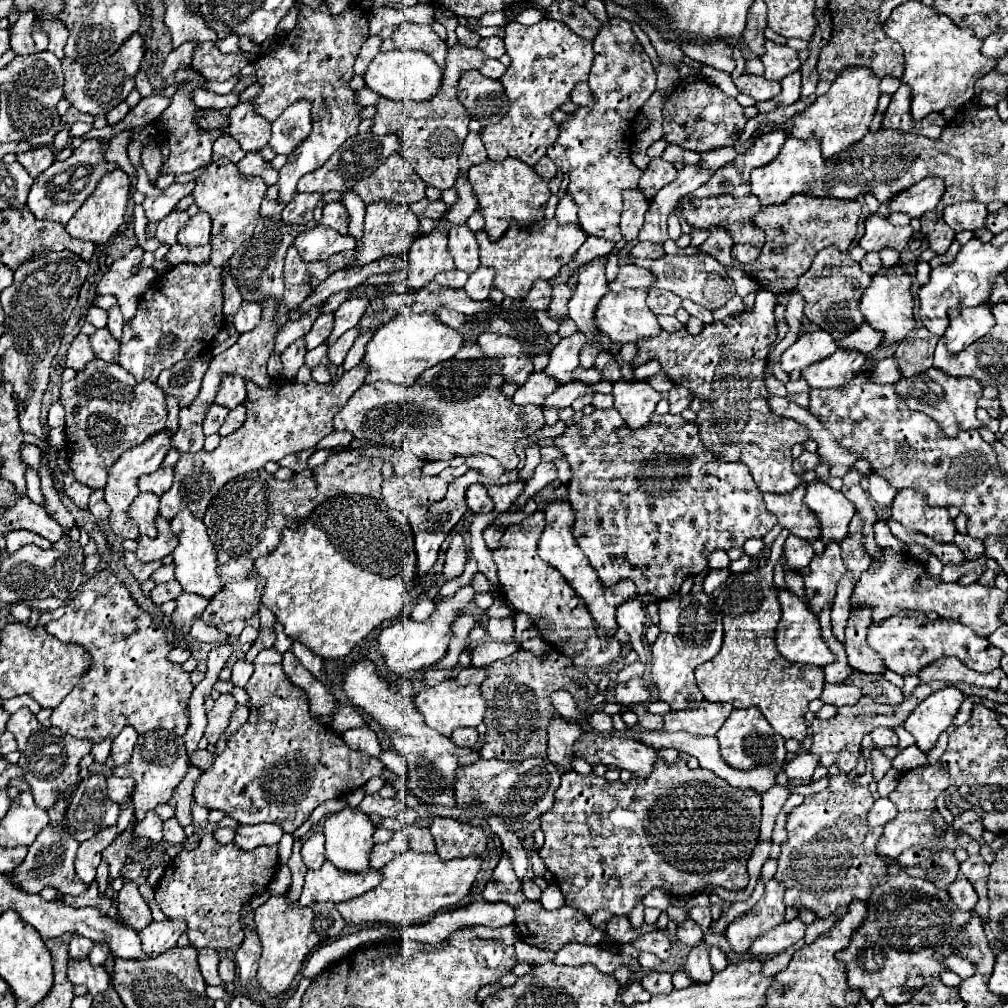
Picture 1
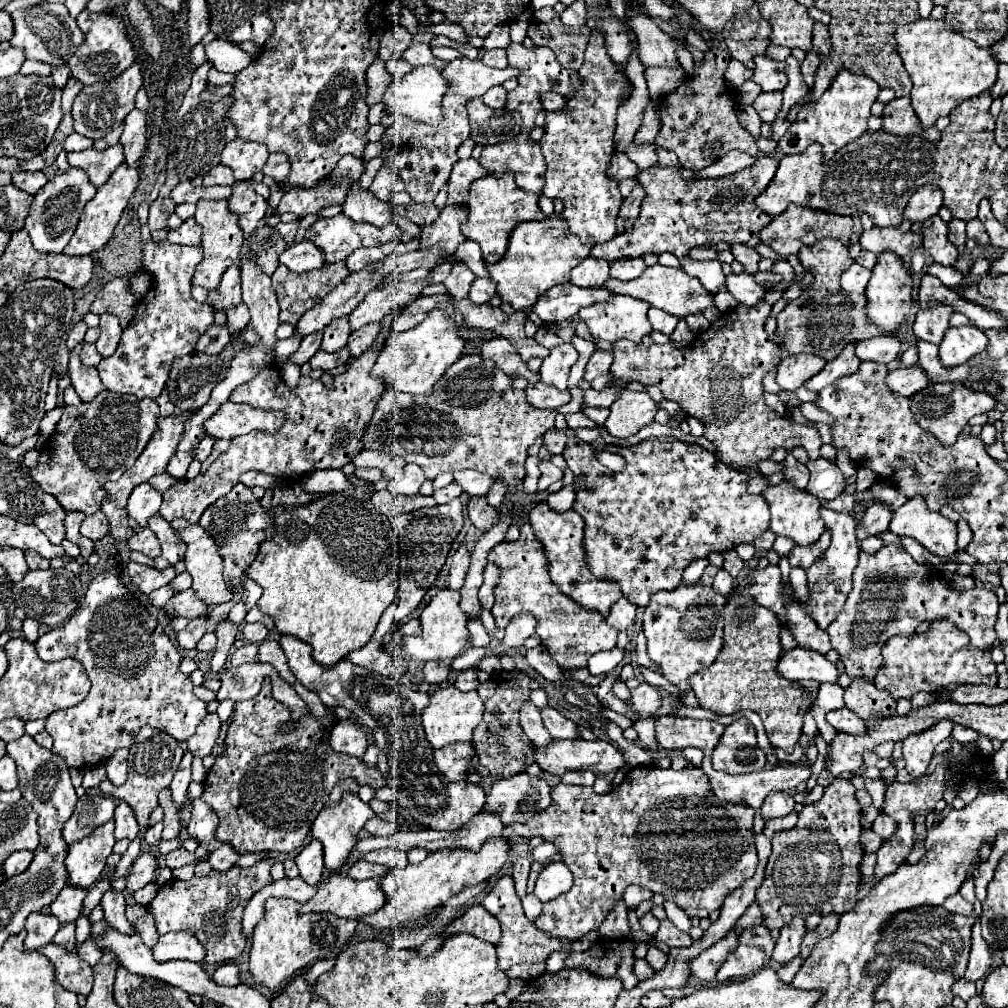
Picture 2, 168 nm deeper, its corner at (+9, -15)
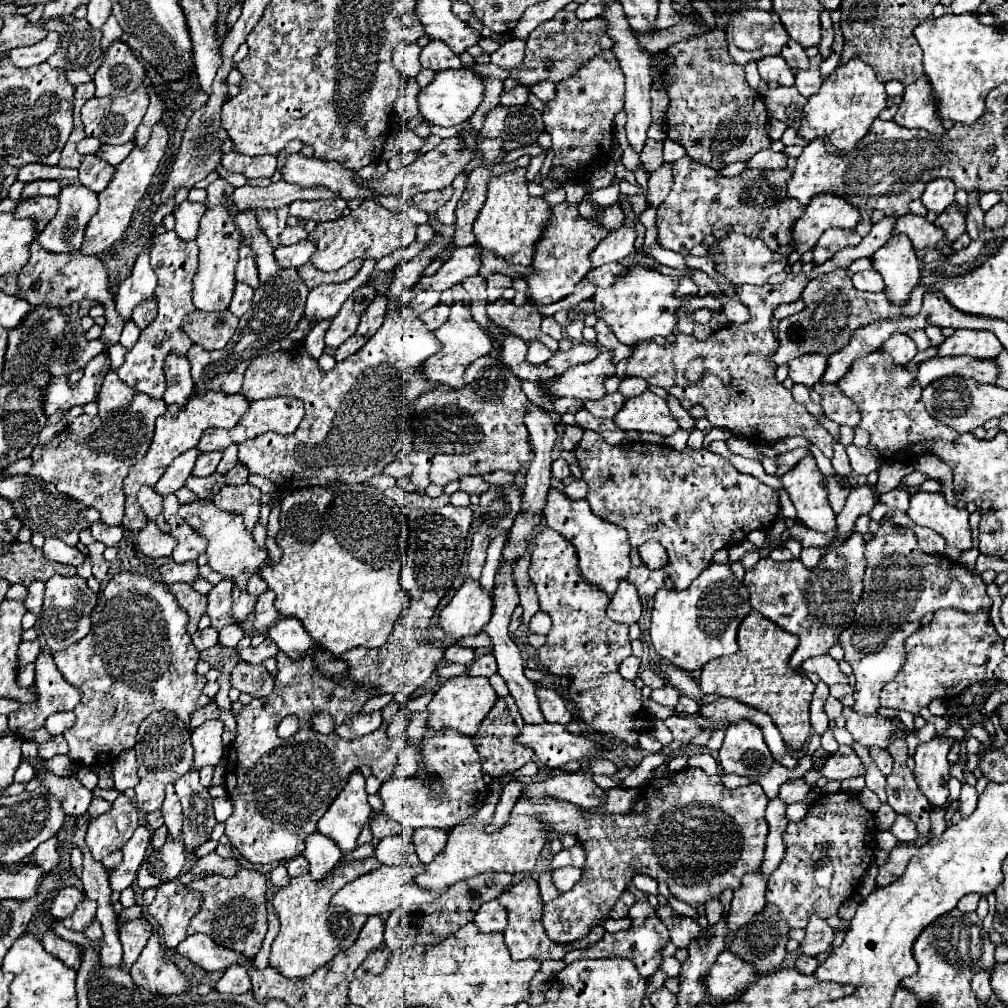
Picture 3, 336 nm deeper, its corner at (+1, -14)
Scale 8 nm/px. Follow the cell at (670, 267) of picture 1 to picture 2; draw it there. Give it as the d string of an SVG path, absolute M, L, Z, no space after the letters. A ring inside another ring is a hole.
M654 265L648 267L644 271L644 275L630 279L630 281L620 281L620 279L610 279L606 285L606 289L618 293L618 295L630 295L634 299L646 301L652 307L664 309L676 317L688 317L688 315L700 315L704 309L714 305L714 297L704 289L704 285L700 283L700 279L690 277L684 269L676 269L676 267L664 267L664 265Z

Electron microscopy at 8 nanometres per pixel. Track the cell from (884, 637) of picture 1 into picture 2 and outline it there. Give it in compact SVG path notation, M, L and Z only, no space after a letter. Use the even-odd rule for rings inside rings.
M936 621L926 633L914 633L910 637L892 637L882 647L884 665L874 677L874 683L888 689L894 699L910 699L916 691L936 693L940 687L952 687L956 683L984 683L996 685L996 665L990 651L968 647L968 637L950 621Z

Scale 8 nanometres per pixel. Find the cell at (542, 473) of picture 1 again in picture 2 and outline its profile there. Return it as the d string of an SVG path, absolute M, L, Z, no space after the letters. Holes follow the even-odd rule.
M542 461L540 471L542 471L542 475L540 475L540 481L538 481L538 491L546 491L552 483L562 479L562 469L552 465L550 461Z

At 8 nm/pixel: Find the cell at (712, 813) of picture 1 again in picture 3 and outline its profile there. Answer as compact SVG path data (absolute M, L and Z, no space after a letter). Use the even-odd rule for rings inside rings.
M686 768L676 774L668 774L660 780L652 780L646 788L646 794L642 796L648 802L646 814L608 814L600 820L598 816L582 812L580 806L572 806L572 802L548 796L520 796L514 804L512 816L544 816L554 832L576 834L578 842L582 844L588 856L582 878L574 884L574 888L570 888L566 894L560 894L544 906L544 928L554 942L580 940L596 922L606 920L610 908L626 890L626 884L632 880L636 872L650 874L654 880L666 882L672 896L684 900L690 906L696 906L698 902L704 904L710 896L720 896L726 888L736 890L744 874L760 870L768 836L765 810L769 799L758 782L740 786L736 790L728 790L720 782L718 774L708 776L702 768Z

